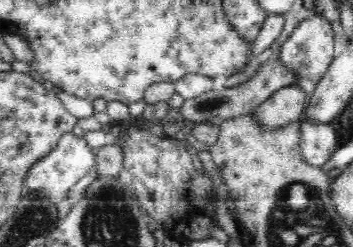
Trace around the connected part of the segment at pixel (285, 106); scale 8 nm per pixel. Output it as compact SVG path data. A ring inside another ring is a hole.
M288 85L277 90L255 110L258 123L264 127L281 127L290 121L301 121L306 110L308 89Z

